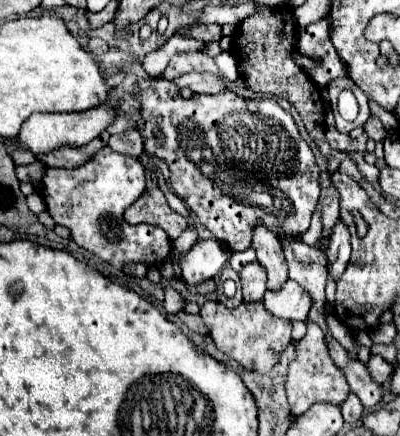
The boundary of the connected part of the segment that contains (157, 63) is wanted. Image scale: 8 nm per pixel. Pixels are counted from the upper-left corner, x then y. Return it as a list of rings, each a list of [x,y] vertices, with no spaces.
[[[171,36],[167,42],[160,48],[145,54],[141,58],[141,66],[145,72],[152,78],[158,78],[162,75],[172,56],[179,52],[197,51],[203,47],[206,42],[197,42],[197,40],[183,40],[179,36]]]

